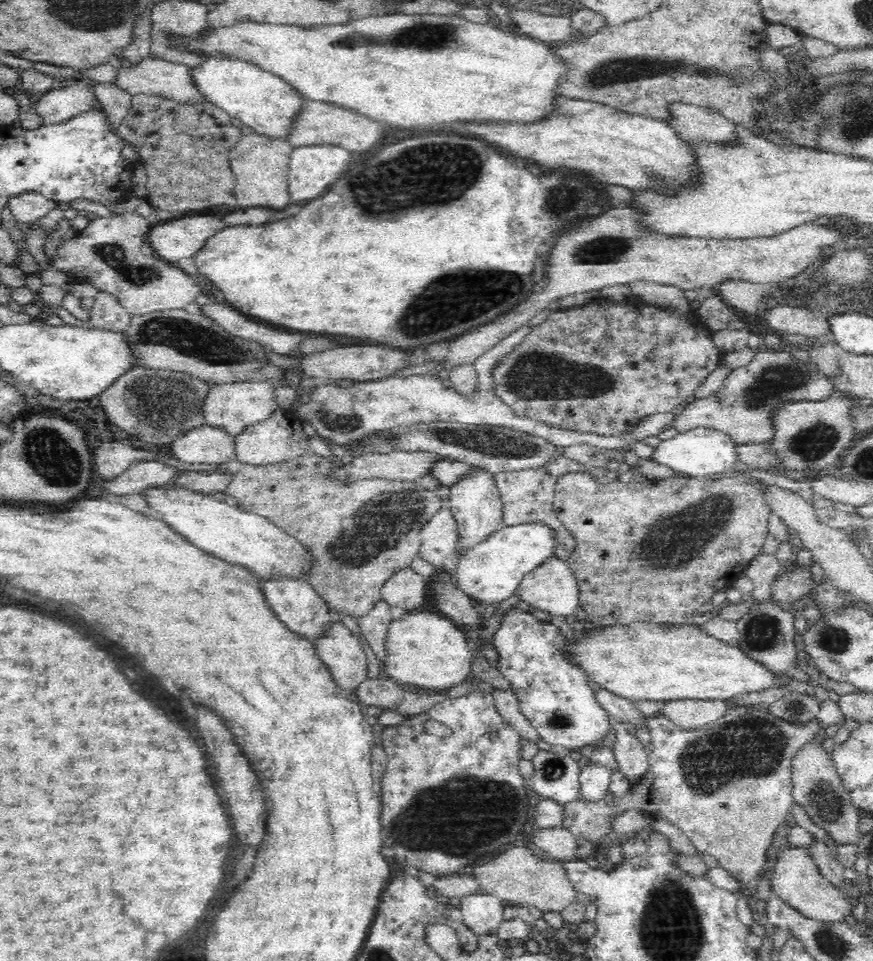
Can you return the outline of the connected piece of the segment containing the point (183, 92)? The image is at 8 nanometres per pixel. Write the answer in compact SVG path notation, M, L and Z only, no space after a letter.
M146 57L133 63L126 59L119 59L113 83L122 90L135 94L158 95L181 103L195 103L206 101L195 88L189 76L189 67L174 61L158 57Z

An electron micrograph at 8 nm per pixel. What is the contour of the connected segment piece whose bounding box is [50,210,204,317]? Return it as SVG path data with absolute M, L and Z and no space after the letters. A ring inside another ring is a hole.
M136 210L93 217L89 219L86 228L82 228L73 238L65 237L66 243L58 245L56 254L50 260L51 266L64 272L70 284L85 282L99 292L115 296L133 317L157 311L184 309L204 289L193 276L185 274L175 263L155 254L148 243L152 227L152 221ZM76 272L83 272L83 275L80 277Z

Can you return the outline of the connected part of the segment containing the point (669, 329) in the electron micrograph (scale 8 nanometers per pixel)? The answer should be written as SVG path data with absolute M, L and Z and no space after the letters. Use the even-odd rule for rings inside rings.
M599 298L594 304L582 304L572 309L557 311L550 314L544 323L533 326L532 332L514 348L512 354L506 354L506 358L494 368L494 379L496 379L496 393L517 415L542 421L550 426L557 426L566 430L576 432L592 433L602 436L620 436L626 432L632 432L646 416L672 412L676 406L683 404L688 396L692 396L704 379L716 368L721 361L722 351L715 346L710 329L701 328L693 311L688 315L683 314L677 308L660 308L643 303L642 300L629 299L626 303L612 302L612 300ZM618 308L622 308L624 318L618 324Z

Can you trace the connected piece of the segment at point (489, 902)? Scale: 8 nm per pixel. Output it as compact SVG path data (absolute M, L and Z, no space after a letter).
M480 892L462 897L458 905L463 922L477 935L496 933L503 917L504 902Z

